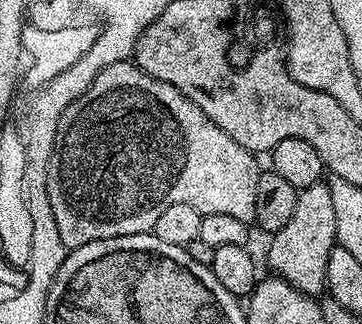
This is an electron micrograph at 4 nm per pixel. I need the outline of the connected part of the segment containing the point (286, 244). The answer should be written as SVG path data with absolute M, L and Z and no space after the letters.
M319 182L301 189L292 219L269 237L270 249L266 252L269 271L304 295L321 297L326 287L328 254L336 247L337 238L336 209L332 206L329 183Z

